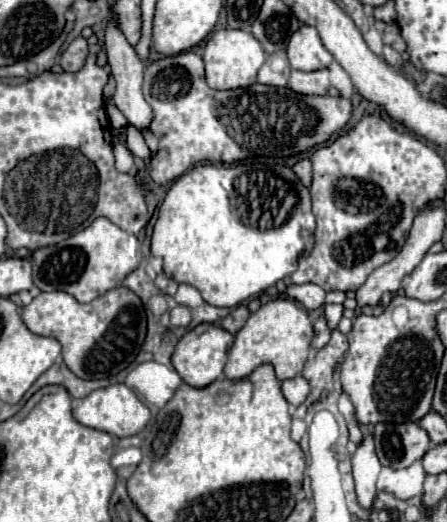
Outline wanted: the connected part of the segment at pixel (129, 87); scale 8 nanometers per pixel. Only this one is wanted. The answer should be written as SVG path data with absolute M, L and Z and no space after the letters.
M113 19L109 21L107 31L105 31L105 51L107 51L107 57L109 57L109 65L111 65L113 79L117 83L117 89L113 93L113 103L127 117L129 125L137 127L141 133L143 131L149 131L151 129L151 121L153 121L153 109L147 105L147 101L143 99L143 93L141 93L145 65L139 61L135 49L127 43L127 39L123 37L123 33L119 33L119 29L113 23Z

